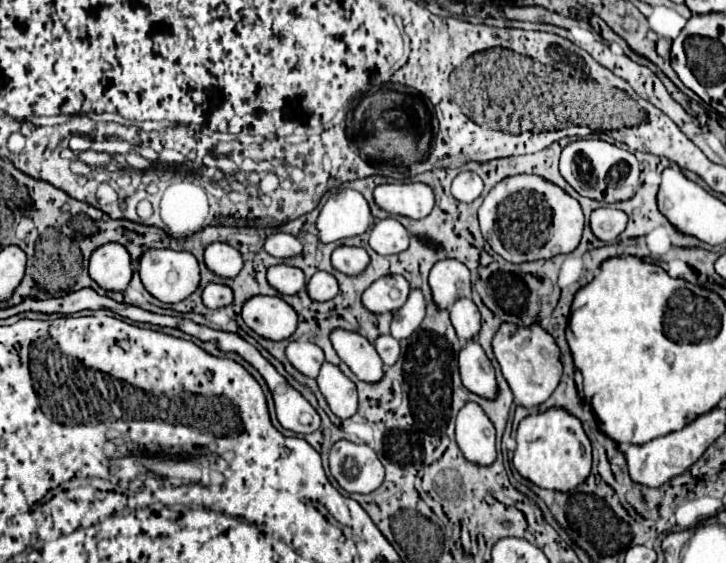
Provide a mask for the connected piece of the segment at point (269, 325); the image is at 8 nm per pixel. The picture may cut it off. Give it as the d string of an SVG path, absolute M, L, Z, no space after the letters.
M255 295L243 305L243 321L259 337L289 339L297 329L297 313L281 297Z

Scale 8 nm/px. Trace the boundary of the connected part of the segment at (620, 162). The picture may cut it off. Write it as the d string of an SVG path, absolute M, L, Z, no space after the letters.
M579 139L569 143L561 153L559 171L579 195L609 205L631 199L639 189L639 161L635 155L601 139Z

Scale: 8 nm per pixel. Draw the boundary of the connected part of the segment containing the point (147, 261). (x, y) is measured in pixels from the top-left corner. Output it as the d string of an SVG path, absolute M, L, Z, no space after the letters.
M149 249L147 253L143 253L143 257L139 259L139 275L145 289L155 299L167 305L187 299L191 293L197 291L201 281L197 259L187 251L173 251L173 249Z

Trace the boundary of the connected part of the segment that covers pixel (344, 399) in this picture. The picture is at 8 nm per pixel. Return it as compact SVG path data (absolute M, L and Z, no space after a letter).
M325 363L321 367L321 373L317 377L317 385L327 399L329 409L339 417L339 419L349 419L357 411L357 389L355 383L345 377L339 367Z

